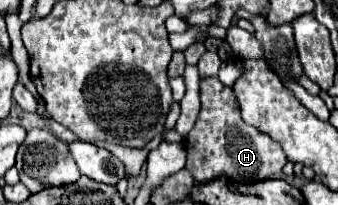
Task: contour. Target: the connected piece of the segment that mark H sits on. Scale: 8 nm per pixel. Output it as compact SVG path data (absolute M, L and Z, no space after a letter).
M217 77L201 81L201 113L195 127L189 131L187 149L187 169L197 183L213 181L215 177L227 177L239 185L259 183L281 173L287 157L269 135L241 121L237 99L231 87L225 87Z

